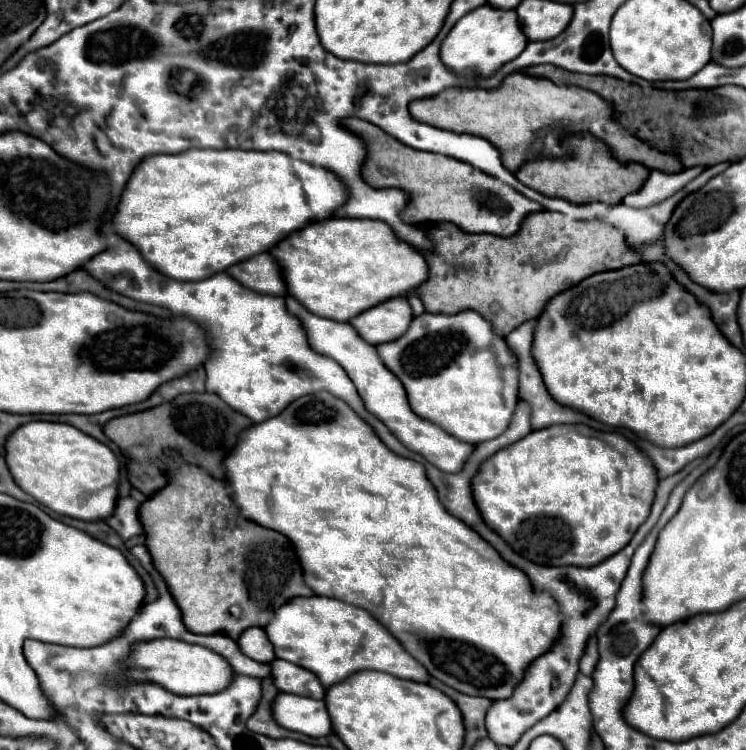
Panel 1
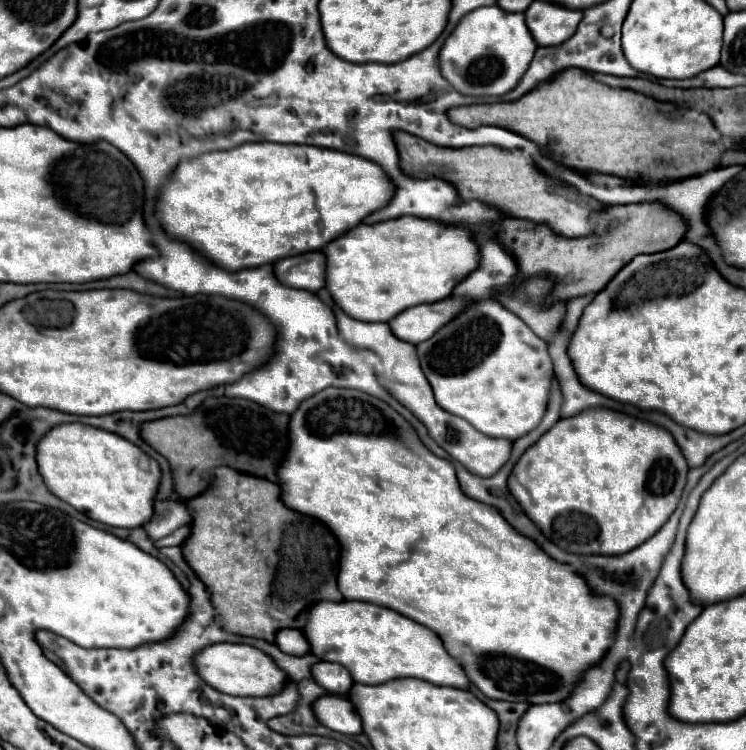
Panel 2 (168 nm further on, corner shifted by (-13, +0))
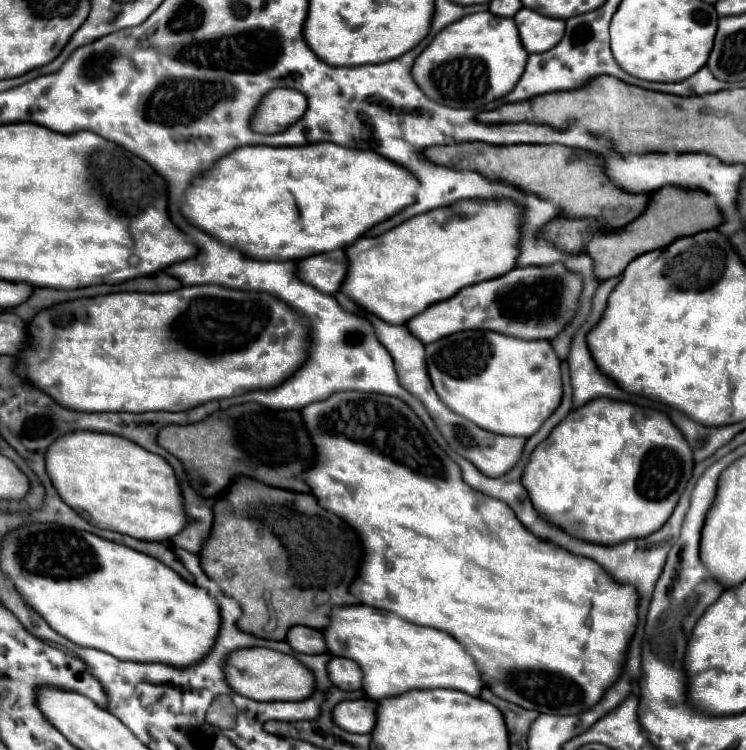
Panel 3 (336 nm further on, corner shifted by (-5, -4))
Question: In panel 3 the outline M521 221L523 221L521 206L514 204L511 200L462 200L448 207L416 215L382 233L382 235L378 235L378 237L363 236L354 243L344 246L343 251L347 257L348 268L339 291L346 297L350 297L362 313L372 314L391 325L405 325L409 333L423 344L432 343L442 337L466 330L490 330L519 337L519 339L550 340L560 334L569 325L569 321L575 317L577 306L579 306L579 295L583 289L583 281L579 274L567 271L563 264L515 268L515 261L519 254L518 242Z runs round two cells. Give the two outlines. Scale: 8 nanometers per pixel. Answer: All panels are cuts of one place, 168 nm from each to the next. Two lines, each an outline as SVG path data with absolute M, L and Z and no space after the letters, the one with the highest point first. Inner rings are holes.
M462 200L448 207L441 207L429 211L429 213L416 215L400 223L397 227L382 233L382 235L378 235L378 237L363 236L357 239L357 241L354 241L354 243L344 246L343 251L347 257L348 268L339 291L346 295L346 297L350 297L362 313L372 314L391 325L405 325L411 317L422 313L422 311L430 307L430 305L434 305L434 303L450 299L450 297L456 295L463 287L469 287L481 281L495 279L496 277L505 275L511 269L515 269L515 261L519 254L518 242L521 221L523 221L521 206L514 204L511 200Z
M563 264L515 268L495 279L463 287L450 299L434 303L411 317L405 326L423 344L466 330L490 330L519 339L550 340L575 317L582 289L581 276L567 271Z

